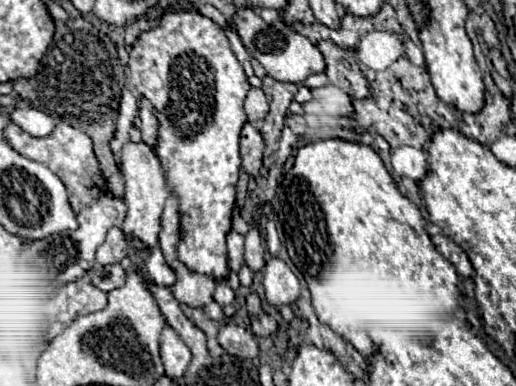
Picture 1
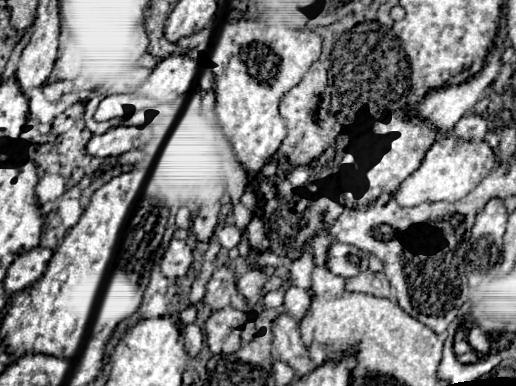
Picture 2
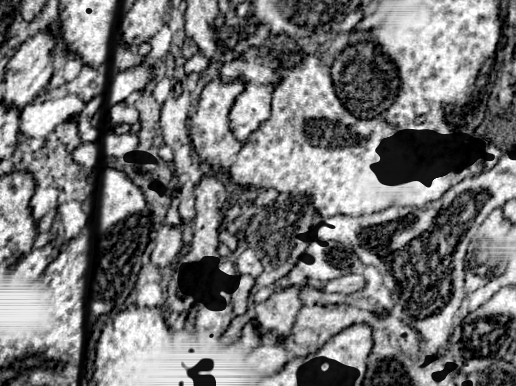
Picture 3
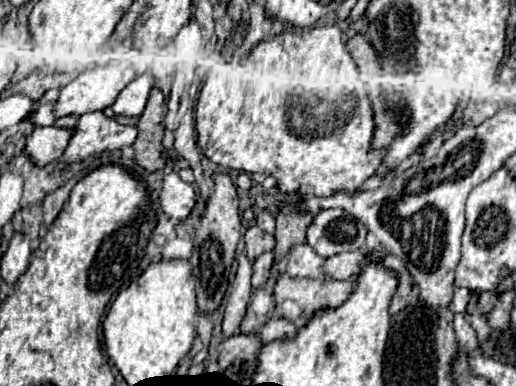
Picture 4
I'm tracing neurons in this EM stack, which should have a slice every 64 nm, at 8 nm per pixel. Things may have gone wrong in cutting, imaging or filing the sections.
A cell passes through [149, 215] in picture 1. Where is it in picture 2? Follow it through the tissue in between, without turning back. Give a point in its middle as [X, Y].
[342, 325]

